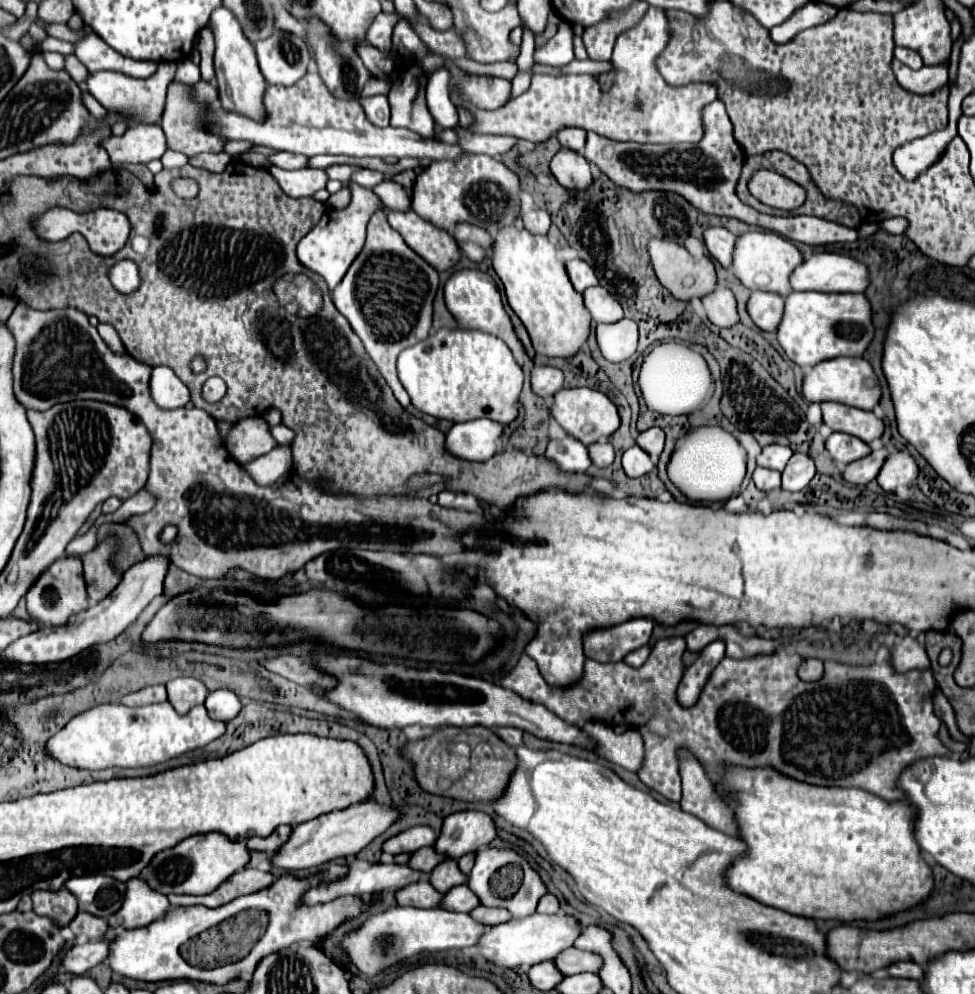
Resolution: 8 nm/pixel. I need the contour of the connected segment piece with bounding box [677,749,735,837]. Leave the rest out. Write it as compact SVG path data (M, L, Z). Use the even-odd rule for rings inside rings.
M677 749L677 759L683 779L683 797L679 803L681 809L703 819L713 829L735 837L735 825L731 825L727 809L715 801L715 793L711 793L711 781L707 779L701 761L689 749Z

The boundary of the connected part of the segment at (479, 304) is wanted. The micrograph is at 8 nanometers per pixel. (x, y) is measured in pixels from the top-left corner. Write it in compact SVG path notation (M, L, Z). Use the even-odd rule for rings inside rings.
M459 269L455 271L445 287L443 287L443 295L445 295L445 303L447 303L447 309L453 313L453 317L457 319L459 327L465 327L465 329L479 329L479 331L487 331L491 335L497 335L501 337L511 349L513 349L513 355L517 359L517 363L523 367L525 365L525 351L523 351L523 345L521 341L517 339L515 331L513 331L513 325L509 321L509 315L505 313L503 309L503 303L501 303L501 295L499 295L499 289L497 289L497 283L493 281L493 277L485 271L479 271L479 269Z

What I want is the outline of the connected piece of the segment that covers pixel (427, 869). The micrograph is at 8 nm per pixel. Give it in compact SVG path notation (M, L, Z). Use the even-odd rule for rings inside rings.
M427 847L427 849L419 849L419 853L413 853L411 859L409 859L409 863L407 863L407 867L417 869L417 871L421 871L421 873L431 873L433 867L435 867L437 863L441 863L443 859L445 859L445 857L439 855L433 847Z

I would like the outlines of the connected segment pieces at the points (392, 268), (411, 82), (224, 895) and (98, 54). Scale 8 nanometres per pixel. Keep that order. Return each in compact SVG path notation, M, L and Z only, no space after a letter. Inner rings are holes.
M375 212L367 225L365 245L357 259L351 263L349 271L331 293L337 311L351 323L353 331L365 345L365 351L389 383L397 391L397 399L403 407L409 407L407 391L397 379L395 361L397 355L419 343L429 335L433 297L439 287L437 269L423 261L413 249L407 247L403 237L387 223L386 213Z
M409 65L389 91L391 125L407 127L423 137L433 137L435 121L425 103L425 77L419 65Z
M243 869L237 871L235 875L231 875L229 879L225 879L215 893L207 893L207 895L175 895L169 897L169 903L173 907L179 905L205 905L205 907L221 907L229 901L233 901L239 895L249 895L249 893L257 893L261 889L271 887L275 881L275 877L271 873L259 871L259 869Z
M89 33L75 43L75 57L89 69L89 73L99 69L111 69L111 71L127 73L131 77L145 79L157 71L155 61L135 61L135 59L123 57L107 43L103 43L95 33Z

